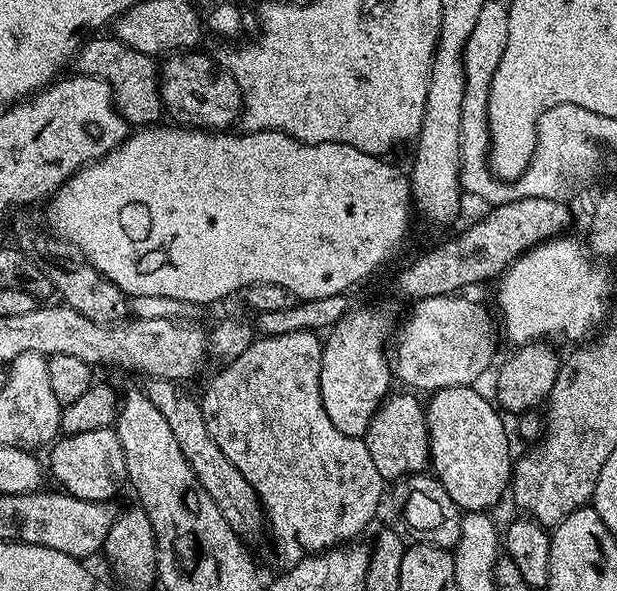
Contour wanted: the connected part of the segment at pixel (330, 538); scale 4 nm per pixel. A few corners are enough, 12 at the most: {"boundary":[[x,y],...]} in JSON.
{"boundary":[[258,337],[199,398],[285,568],[387,486],[327,416],[322,339]]}

